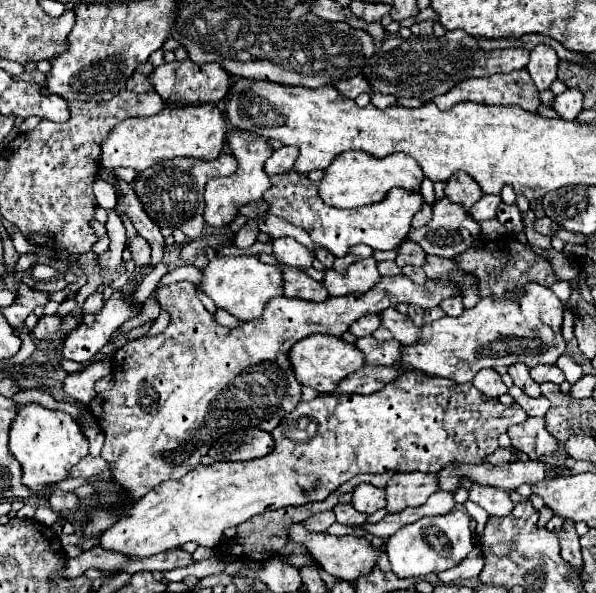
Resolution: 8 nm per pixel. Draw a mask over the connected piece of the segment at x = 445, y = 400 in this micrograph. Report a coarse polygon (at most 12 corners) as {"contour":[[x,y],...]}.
{"contour":[[407,371],[317,395],[271,455],[163,481],[101,547],[135,557],[359,473],[483,463],[521,423],[471,383]]}

